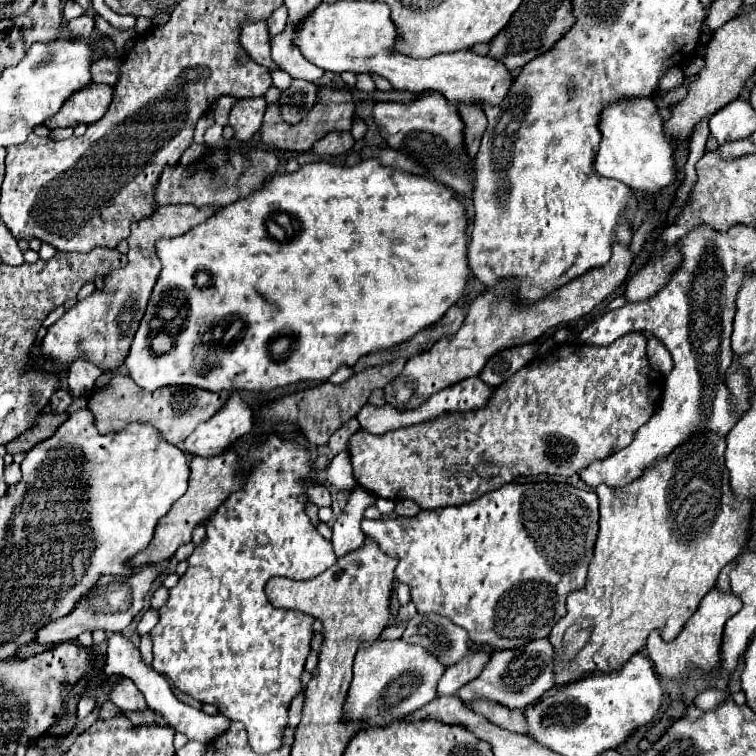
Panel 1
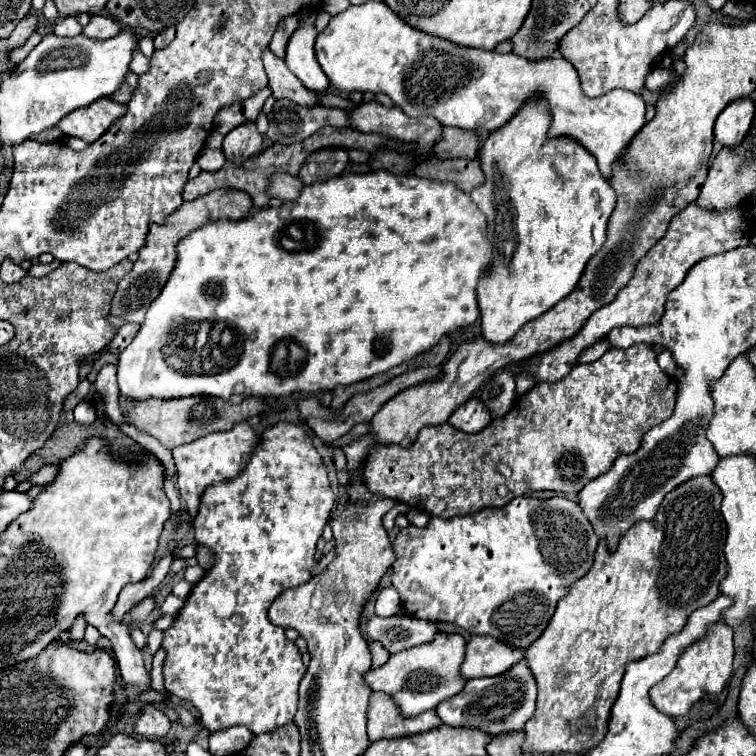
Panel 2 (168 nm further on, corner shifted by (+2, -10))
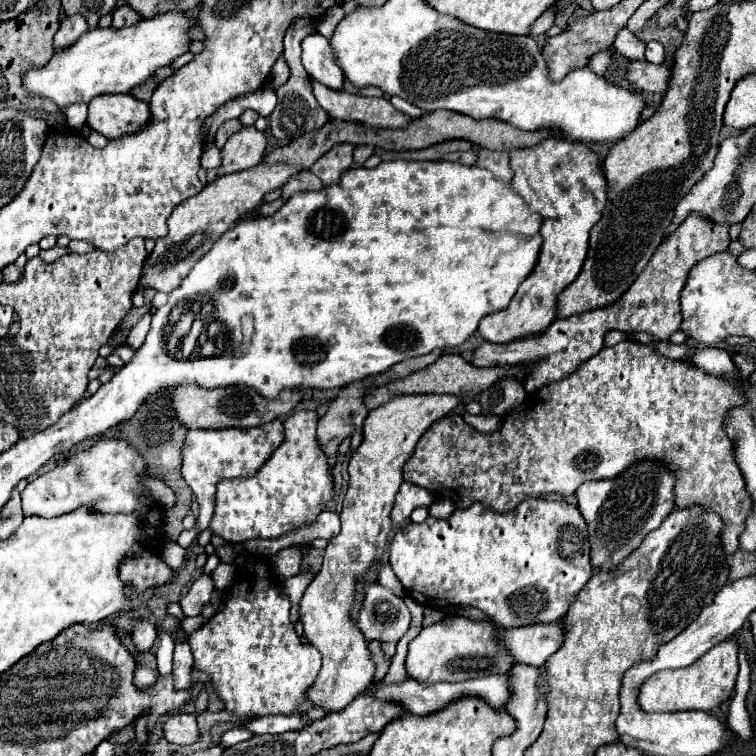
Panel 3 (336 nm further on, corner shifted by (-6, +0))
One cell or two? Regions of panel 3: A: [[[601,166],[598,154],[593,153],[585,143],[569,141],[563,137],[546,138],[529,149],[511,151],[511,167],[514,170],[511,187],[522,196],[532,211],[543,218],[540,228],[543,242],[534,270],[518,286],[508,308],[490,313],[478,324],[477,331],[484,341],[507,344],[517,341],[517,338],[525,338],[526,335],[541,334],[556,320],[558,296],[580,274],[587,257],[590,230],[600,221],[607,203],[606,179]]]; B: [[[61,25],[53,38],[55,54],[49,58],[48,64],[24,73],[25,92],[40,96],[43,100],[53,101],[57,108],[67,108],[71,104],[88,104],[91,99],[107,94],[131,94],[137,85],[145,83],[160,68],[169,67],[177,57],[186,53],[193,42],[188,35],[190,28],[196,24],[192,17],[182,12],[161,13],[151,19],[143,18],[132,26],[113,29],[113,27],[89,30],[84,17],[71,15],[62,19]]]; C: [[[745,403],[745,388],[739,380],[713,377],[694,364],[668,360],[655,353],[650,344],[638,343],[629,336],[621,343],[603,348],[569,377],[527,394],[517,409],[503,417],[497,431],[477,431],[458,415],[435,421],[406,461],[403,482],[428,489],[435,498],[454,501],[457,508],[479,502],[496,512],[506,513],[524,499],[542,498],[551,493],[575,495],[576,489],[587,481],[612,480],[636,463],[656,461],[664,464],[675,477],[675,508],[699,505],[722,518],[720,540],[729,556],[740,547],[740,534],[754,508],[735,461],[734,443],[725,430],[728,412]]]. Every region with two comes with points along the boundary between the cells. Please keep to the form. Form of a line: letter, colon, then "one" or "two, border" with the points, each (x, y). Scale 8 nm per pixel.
A: one
B: two, border (88, 30), (70, 45), (56, 51)
C: one

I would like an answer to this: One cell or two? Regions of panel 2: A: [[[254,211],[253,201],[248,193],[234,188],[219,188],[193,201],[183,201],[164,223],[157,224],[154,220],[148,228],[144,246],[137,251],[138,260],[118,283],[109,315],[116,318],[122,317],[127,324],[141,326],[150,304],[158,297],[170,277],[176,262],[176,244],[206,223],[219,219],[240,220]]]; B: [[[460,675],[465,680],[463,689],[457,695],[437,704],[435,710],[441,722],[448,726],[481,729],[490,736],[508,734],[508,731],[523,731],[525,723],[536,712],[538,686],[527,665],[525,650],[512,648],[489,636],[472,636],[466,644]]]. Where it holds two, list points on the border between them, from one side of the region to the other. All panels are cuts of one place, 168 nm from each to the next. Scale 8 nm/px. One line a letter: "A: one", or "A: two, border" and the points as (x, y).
A: one
B: two, border (524, 658), (520, 658), (508, 670), (499, 674), (470, 678), (465, 682)

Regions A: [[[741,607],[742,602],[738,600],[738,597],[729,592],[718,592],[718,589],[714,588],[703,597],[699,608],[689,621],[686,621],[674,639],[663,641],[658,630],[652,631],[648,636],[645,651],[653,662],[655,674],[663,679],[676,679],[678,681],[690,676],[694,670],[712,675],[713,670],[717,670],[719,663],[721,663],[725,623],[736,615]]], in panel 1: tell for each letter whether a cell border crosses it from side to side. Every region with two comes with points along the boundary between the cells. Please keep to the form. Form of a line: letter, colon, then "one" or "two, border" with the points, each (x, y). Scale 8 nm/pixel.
A: one

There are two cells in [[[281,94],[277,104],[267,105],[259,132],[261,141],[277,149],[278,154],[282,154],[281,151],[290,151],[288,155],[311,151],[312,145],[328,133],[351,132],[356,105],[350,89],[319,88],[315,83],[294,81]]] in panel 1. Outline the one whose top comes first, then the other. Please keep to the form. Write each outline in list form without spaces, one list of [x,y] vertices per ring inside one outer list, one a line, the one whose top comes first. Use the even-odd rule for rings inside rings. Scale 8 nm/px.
[[[294,81],[281,94],[277,107],[282,120],[288,125],[297,125],[317,105],[319,87],[311,82]]]
[[[319,88],[317,105],[310,110],[306,120],[297,125],[288,125],[282,120],[277,104],[267,105],[259,132],[261,141],[277,149],[278,154],[282,154],[281,151],[290,151],[288,155],[311,151],[312,145],[328,133],[333,133],[333,131],[351,132],[353,120],[355,120],[355,106],[350,89]]]

